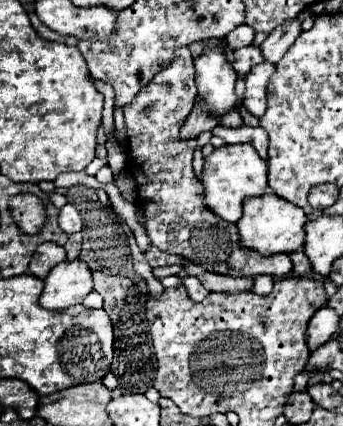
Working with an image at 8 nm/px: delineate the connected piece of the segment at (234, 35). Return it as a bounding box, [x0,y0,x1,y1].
[226,25,254,49]

